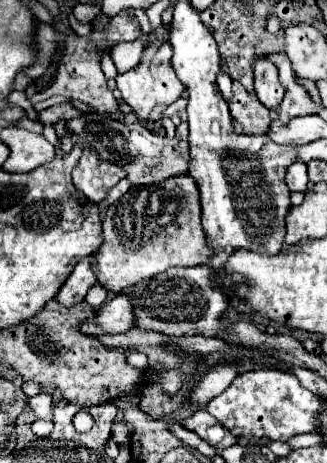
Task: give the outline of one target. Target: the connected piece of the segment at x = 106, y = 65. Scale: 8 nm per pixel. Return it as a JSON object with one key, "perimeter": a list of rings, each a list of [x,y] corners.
{"perimeter":[[[102,53],[101,68],[107,80],[115,79],[118,74],[111,56],[107,53]]]}

